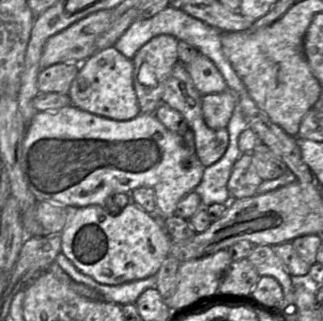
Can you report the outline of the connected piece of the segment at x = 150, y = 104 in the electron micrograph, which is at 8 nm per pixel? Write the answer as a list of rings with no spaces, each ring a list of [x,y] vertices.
[[[167,34],[153,37],[133,57],[133,82],[142,113],[154,113],[162,103],[164,86],[178,62],[178,40]]]

